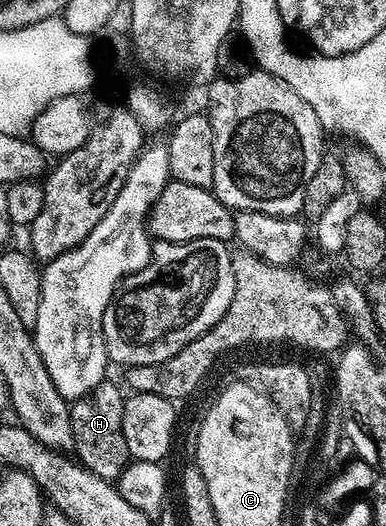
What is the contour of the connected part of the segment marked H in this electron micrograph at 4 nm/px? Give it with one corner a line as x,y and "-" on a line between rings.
103,381
96,389
82,399
70,403
70,420
74,438
73,454
83,467
87,467
96,477
117,480
126,464
131,462
130,450
124,441
124,405
123,388
111,381

